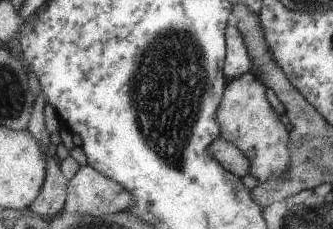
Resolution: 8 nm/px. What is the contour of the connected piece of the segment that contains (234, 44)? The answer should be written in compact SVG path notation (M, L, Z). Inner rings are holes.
M236 24L226 27L226 57L224 61L222 64L224 75L229 80L236 79L252 70L244 38Z

